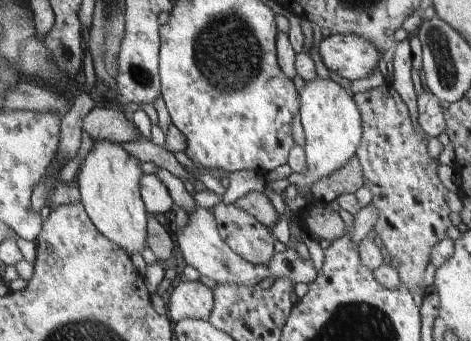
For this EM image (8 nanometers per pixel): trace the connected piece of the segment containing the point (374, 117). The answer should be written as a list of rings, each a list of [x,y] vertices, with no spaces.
[[[389,80],[368,91],[357,92],[353,98],[360,110],[361,121],[364,126],[361,143],[358,144],[355,155],[363,171],[365,181],[363,185],[369,189],[371,205],[377,211],[371,236],[380,247],[386,249],[387,260],[396,259],[398,261],[396,270],[400,285],[422,295],[424,291],[422,273],[428,265],[430,251],[440,239],[445,238],[444,233],[450,227],[450,219],[448,219],[450,211],[448,211],[448,205],[444,200],[446,189],[442,187],[442,183],[436,177],[436,160],[432,161],[426,153],[427,141],[422,136],[416,137],[404,99],[390,85]]]

